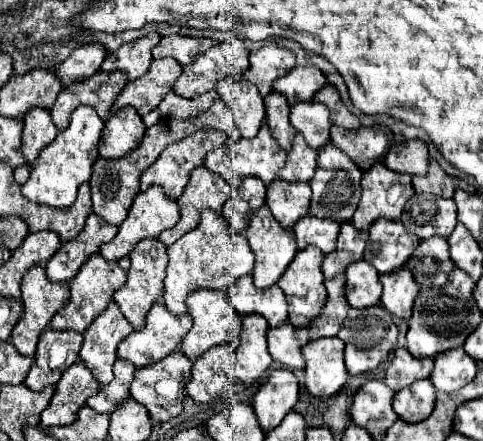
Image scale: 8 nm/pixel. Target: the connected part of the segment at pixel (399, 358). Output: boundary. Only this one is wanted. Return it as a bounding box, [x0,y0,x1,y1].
[384,348,434,390]

